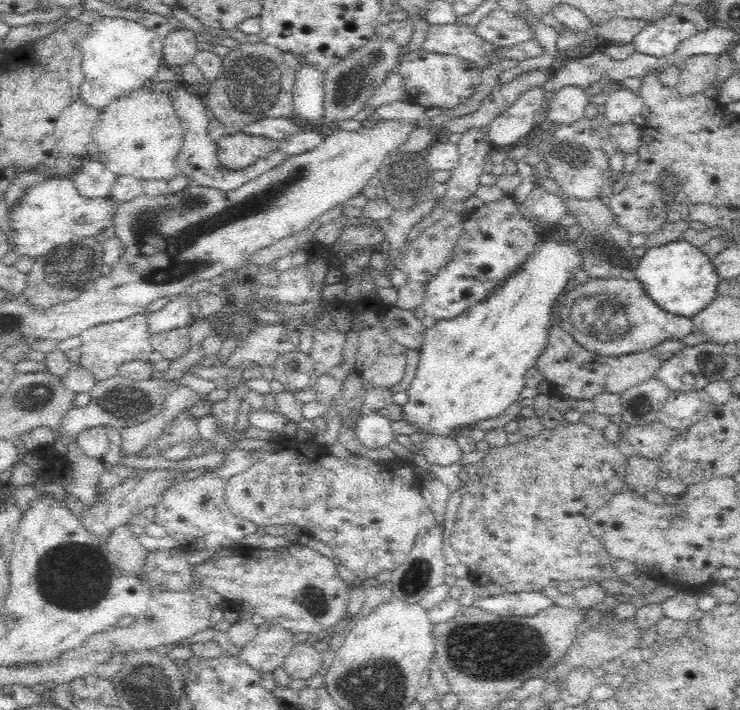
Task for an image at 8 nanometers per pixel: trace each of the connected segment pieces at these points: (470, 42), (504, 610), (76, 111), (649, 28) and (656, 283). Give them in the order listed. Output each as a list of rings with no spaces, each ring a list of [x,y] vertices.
[[[438,24],[428,28],[422,50],[448,54],[475,63],[480,70],[491,66],[488,56],[497,49],[475,34],[474,25]]]
[[[535,591],[491,594],[486,598],[476,597],[472,606],[496,615],[534,616],[557,603],[556,600]]]
[[[80,100],[66,108],[55,124],[55,137],[62,155],[85,156],[91,133],[98,117],[94,110]]]
[[[672,13],[648,23],[638,36],[634,36],[631,44],[639,54],[666,59],[677,52],[684,40],[691,38],[699,31],[700,29],[692,21]]]
[[[676,241],[648,249],[639,259],[635,278],[646,287],[650,298],[664,309],[679,317],[693,317],[717,297],[720,282],[711,258],[688,241]]]

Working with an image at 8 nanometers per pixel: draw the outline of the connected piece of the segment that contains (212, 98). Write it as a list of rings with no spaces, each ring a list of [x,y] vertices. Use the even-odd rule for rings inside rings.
[[[249,42],[240,43],[234,47],[230,53],[221,58],[222,71],[218,80],[206,86],[206,97],[208,107],[216,119],[224,128],[226,135],[233,135],[241,132],[241,127],[256,120],[264,118],[293,118],[293,87],[296,81],[295,72],[283,60],[283,53],[265,43],[251,44]]]

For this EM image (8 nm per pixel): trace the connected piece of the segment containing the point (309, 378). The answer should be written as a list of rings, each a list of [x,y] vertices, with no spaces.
[[[299,350],[281,354],[273,359],[274,380],[282,383],[285,390],[292,393],[311,384],[316,378],[314,372],[313,360]]]

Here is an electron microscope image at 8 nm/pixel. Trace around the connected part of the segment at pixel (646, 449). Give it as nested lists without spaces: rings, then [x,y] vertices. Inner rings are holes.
[[[656,420],[648,425],[629,425],[624,433],[624,440],[628,442],[634,452],[647,459],[658,459],[672,444],[673,438],[680,431],[674,431]]]

